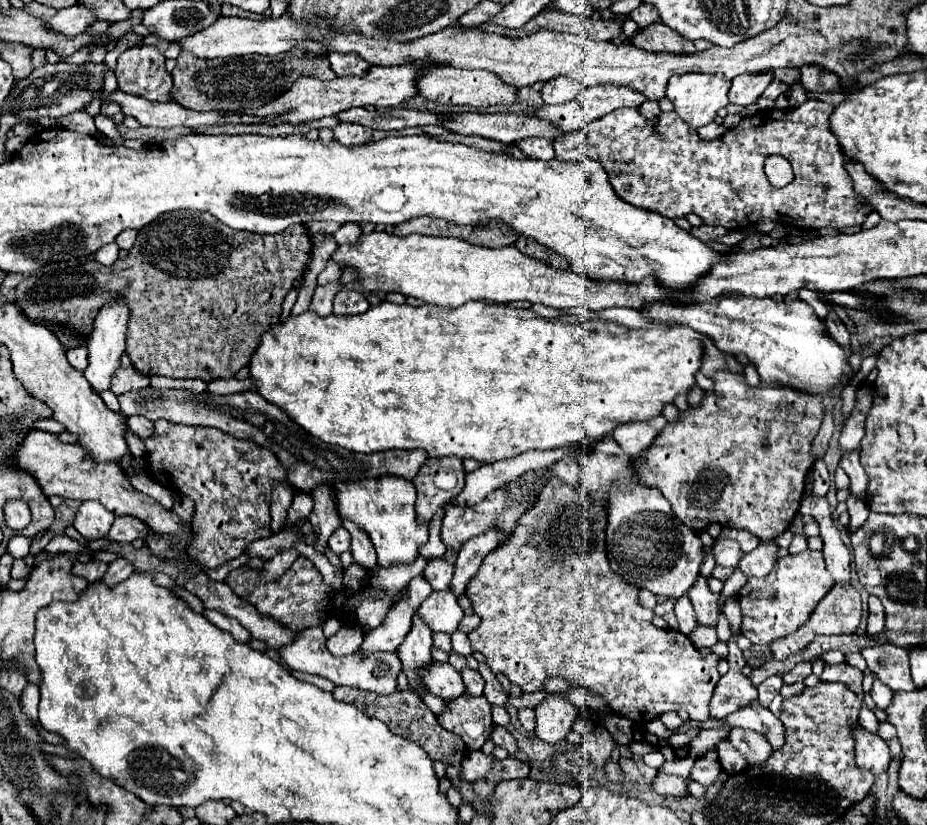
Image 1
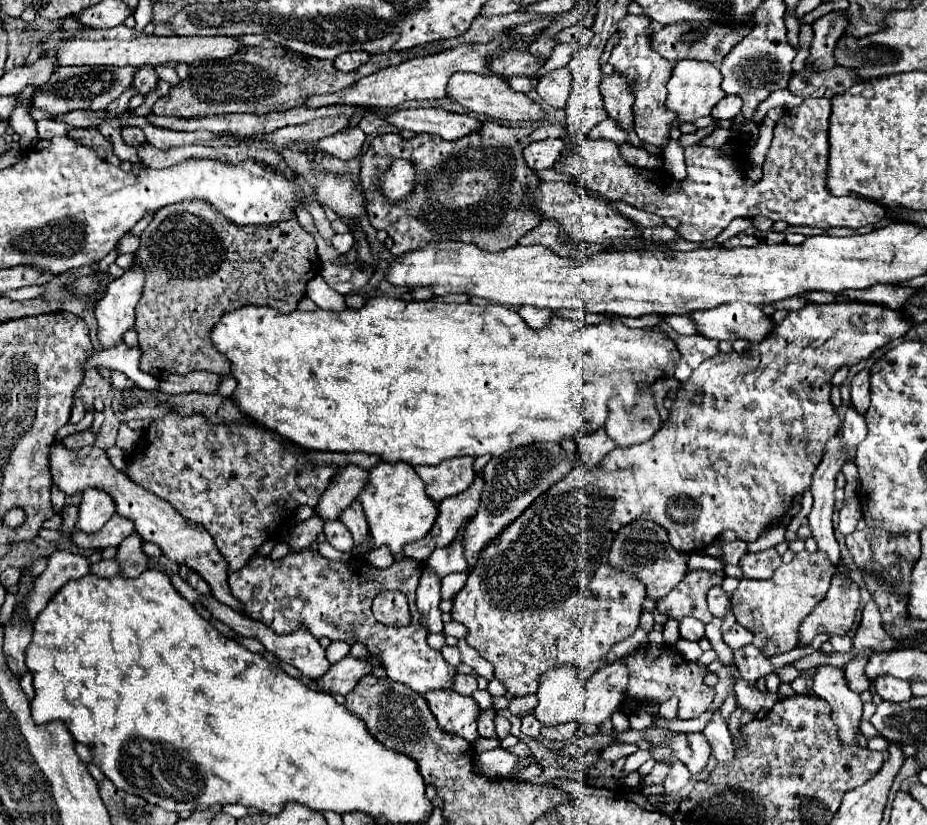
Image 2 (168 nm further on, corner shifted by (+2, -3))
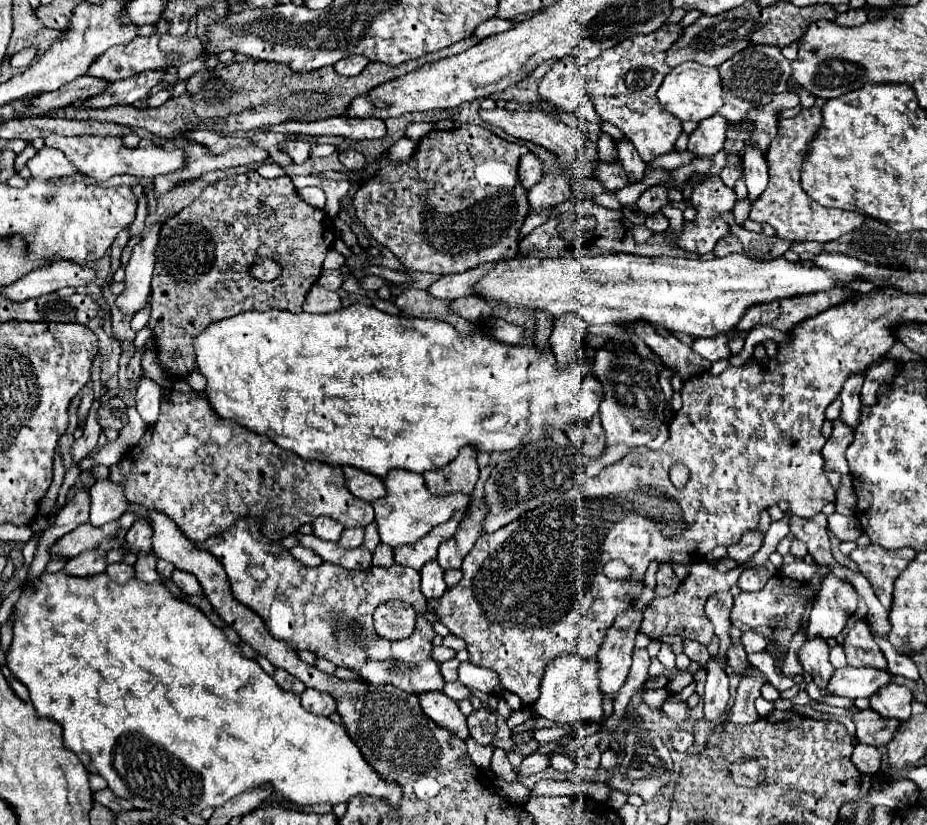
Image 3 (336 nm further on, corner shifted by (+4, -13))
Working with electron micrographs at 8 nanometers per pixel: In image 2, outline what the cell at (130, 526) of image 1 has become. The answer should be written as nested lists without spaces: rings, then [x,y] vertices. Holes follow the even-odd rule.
[[[113,515],[101,531],[91,533],[91,535],[77,531],[71,537],[73,537],[73,543],[83,549],[107,549],[107,547],[117,547],[123,539],[133,535],[133,531],[135,531],[133,521],[121,515]]]

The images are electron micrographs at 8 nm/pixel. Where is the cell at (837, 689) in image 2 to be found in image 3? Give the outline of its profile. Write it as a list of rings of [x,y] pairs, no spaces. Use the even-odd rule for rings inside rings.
[[[823,637],[807,639],[805,645],[797,651],[799,663],[803,671],[809,671],[815,685],[819,687],[821,695],[827,695],[827,681],[831,679],[831,673],[835,671],[829,663],[829,645]]]

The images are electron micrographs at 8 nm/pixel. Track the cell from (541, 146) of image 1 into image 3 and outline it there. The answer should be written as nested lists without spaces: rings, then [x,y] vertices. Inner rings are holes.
[[[525,153],[519,159],[519,179],[521,179],[521,185],[529,191],[535,183],[541,181],[541,177],[543,177],[541,161],[533,153]]]

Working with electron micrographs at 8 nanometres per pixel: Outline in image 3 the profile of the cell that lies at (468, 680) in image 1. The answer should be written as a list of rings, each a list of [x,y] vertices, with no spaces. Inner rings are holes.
[[[451,681],[451,683],[445,683],[445,687],[443,687],[443,693],[445,693],[447,697],[455,699],[455,701],[467,699],[467,697],[471,695],[471,691],[469,691],[469,689],[467,689],[463,683],[459,683],[459,681]]]

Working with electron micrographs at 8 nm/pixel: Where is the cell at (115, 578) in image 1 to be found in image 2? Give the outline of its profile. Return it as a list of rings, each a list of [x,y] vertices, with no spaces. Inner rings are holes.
[[[135,533],[127,537],[119,549],[117,549],[117,563],[121,563],[121,575],[123,577],[139,577],[147,569],[147,557],[141,551],[141,537]]]

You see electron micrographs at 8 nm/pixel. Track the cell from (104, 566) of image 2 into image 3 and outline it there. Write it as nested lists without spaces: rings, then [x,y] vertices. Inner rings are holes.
[[[111,563],[105,573],[117,583],[127,583],[131,577],[135,577],[135,569],[127,563]]]

